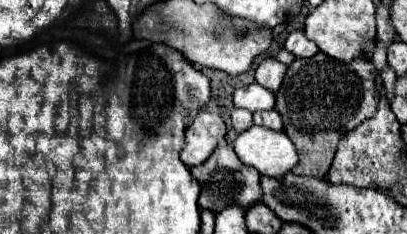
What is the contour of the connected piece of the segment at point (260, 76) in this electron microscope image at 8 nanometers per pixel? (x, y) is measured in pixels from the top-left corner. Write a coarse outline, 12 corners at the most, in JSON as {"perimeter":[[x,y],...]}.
{"perimeter":[[264,58],[256,68],[256,82],[278,92],[286,66]]}

